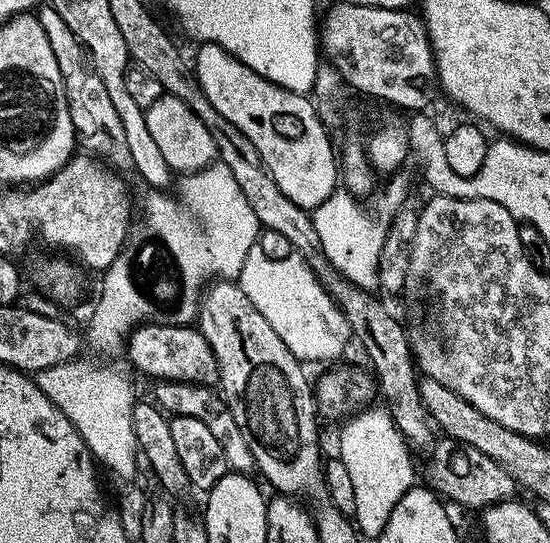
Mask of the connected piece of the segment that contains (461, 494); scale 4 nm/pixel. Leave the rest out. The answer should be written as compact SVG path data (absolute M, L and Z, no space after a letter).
M443 435L430 446L430 453L426 484L440 498L448 502L456 501L467 509L482 511L490 505L512 500L516 496L517 484L513 475L501 463L495 462L484 452L466 445L465 442L454 441Z

